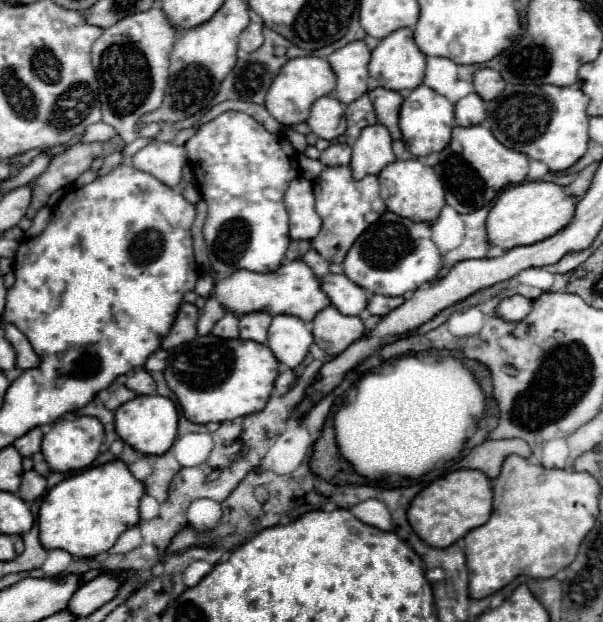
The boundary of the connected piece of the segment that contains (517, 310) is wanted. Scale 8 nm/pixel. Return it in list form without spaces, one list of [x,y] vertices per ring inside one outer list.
[[[512,295],[500,301],[500,305],[496,307],[496,315],[504,321],[520,321],[528,315],[528,311],[532,309],[530,299],[522,297],[522,295]]]

